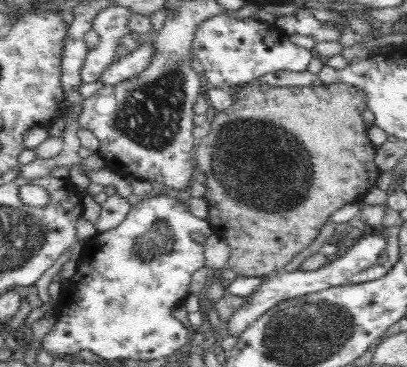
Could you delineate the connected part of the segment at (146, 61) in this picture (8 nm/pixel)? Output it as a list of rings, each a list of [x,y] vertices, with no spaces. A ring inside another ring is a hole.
[[[153,40],[148,41],[145,45],[139,46],[129,54],[119,57],[112,62],[111,66],[102,72],[102,81],[104,85],[110,86],[118,82],[138,76],[144,68],[150,66],[150,58],[154,56]]]

